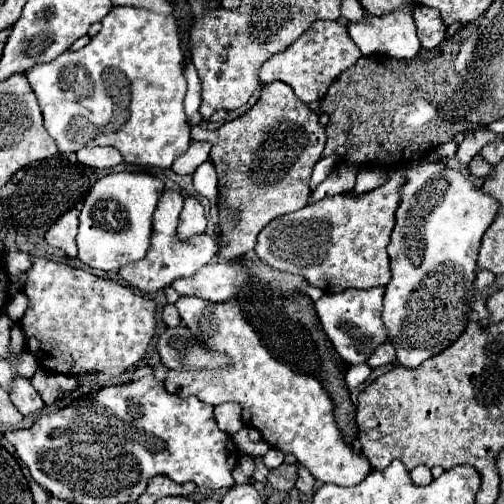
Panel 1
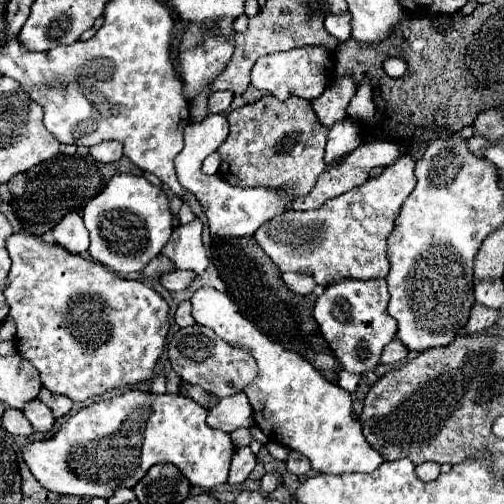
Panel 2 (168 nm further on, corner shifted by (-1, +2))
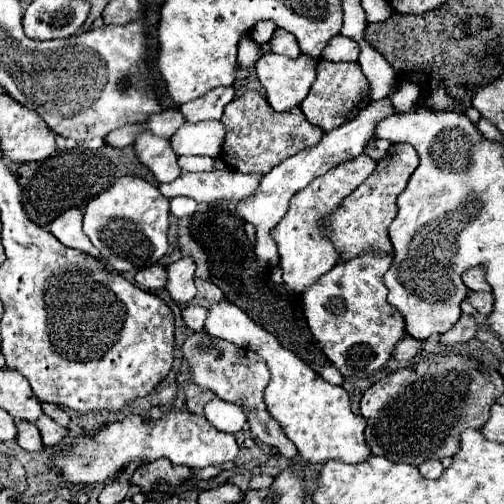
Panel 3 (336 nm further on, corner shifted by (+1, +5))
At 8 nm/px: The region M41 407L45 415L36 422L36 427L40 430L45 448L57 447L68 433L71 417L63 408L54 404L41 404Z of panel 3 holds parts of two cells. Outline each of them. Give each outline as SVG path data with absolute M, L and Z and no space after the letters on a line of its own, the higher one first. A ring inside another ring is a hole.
M41 404L41 407L44 410L44 414L56 422L56 424L68 428L69 423L72 423L71 417L69 417L69 414L63 408L54 404Z
M45 414L39 422L36 422L36 427L40 430L42 441L45 448L54 448L60 444L62 439L66 437L69 428L64 428L56 424L50 417Z

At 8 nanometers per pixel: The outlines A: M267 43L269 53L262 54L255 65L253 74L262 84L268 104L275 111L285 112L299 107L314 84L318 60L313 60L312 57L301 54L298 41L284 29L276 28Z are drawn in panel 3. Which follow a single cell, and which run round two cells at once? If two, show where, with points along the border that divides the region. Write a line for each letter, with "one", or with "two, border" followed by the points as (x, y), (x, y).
A: two, border (269, 52), (284, 54), (293, 58), (301, 54)

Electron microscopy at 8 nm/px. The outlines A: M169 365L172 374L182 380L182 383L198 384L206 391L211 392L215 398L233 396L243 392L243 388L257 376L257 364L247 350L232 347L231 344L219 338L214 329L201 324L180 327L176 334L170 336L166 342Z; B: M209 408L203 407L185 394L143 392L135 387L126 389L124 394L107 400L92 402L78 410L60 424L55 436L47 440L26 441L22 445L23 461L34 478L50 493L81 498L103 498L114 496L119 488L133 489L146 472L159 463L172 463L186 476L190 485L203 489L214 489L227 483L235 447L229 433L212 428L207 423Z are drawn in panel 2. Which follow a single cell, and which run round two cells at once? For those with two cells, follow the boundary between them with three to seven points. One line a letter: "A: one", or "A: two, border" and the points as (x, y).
A: one
B: one

